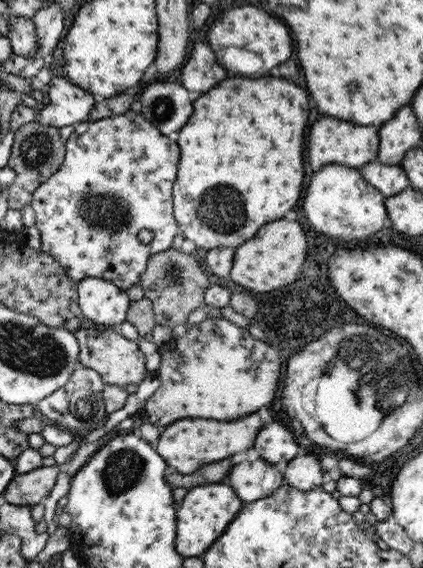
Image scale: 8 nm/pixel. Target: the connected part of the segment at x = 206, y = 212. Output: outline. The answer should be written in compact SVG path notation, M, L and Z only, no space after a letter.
M235 77L217 83L217 87L203 93L192 105L189 123L177 131L179 159L171 190L172 214L177 222L177 231L181 231L183 239L193 241L199 249L237 247L251 239L261 225L281 219L301 197L301 149L309 111L307 93L293 83L273 77Z

